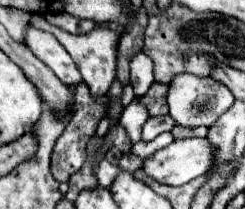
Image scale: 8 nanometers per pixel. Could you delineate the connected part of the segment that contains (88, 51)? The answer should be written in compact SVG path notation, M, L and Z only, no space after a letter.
M31 16L31 24L41 28L41 30L47 30L47 32L55 34L55 38L65 46L65 50L71 54L77 70L81 72L85 84L89 86L91 98L101 98L109 90L109 86L111 86L111 82L115 78L115 68L117 68L117 34L113 30L109 30L109 28L93 28L87 34L75 36L75 34L69 34L69 32L57 28L57 26L51 26L43 16Z

